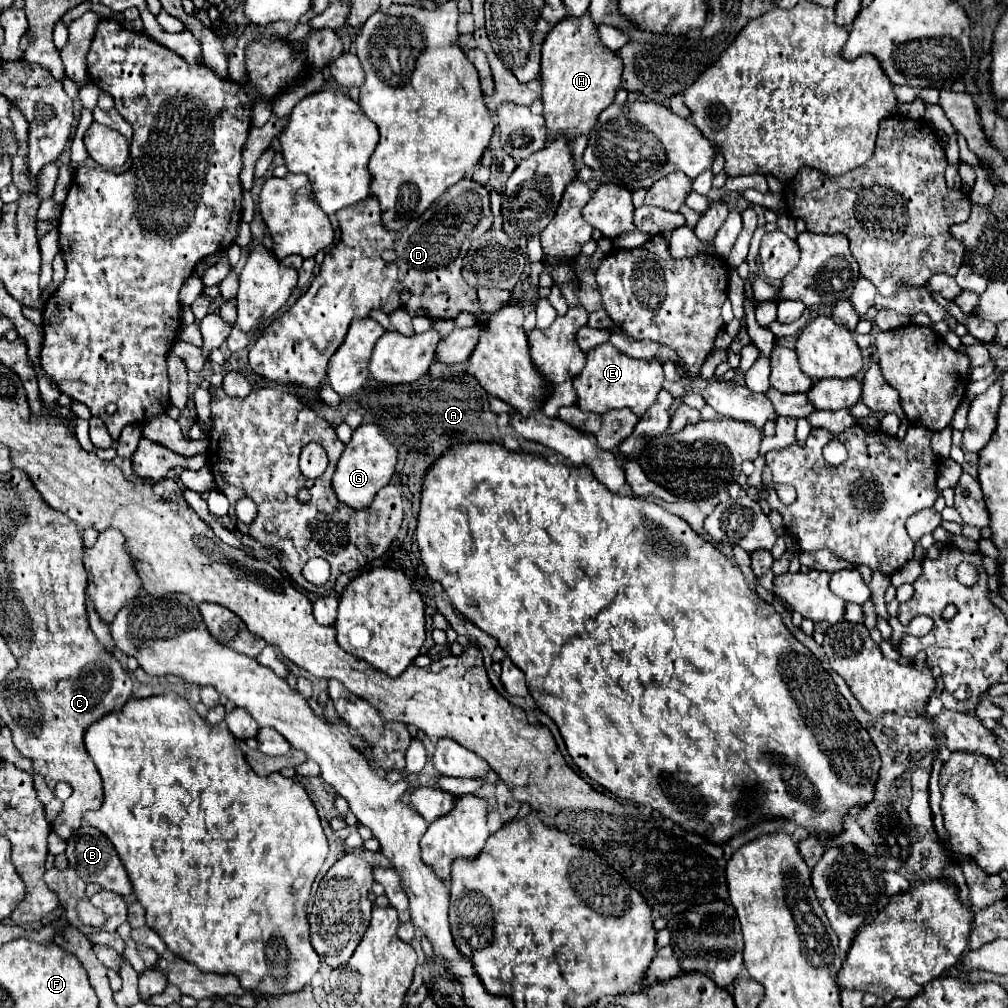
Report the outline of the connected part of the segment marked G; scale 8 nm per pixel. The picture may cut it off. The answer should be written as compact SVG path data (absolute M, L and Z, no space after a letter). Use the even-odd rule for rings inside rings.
M370 423L370 425L360 425L358 429L354 429L350 443L346 445L338 467L334 471L332 477L332 487L336 497L350 505L352 509L366 509L372 499L376 497L376 493L390 483L392 473L396 467L396 449L394 445L380 433L378 425Z

